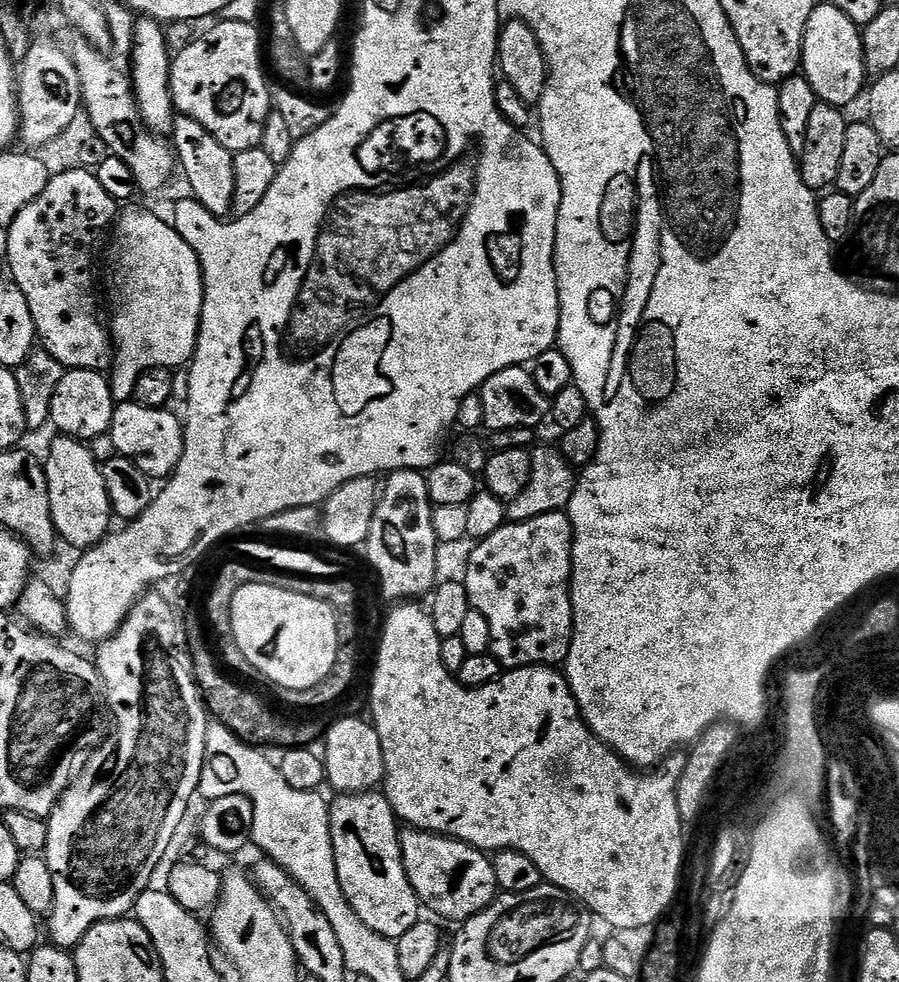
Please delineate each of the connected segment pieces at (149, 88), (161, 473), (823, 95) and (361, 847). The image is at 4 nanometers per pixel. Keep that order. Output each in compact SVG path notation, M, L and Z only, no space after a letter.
M147 18L137 19L133 50L130 55L132 66L128 68L129 79L132 81L132 92L135 94L135 102L139 108L139 116L143 120L144 128L161 138L172 134L176 117L170 90L171 57L168 33L162 27L161 21Z
M135 402L117 403L112 415L110 435L116 447L115 455L132 460L134 466L142 470L142 474L156 482L171 476L182 458L184 426L181 417L175 416L172 410L147 408Z
M827 2L817 3L816 9L810 14L810 22L806 22L806 34L804 35L800 62L802 74L810 82L819 103L832 104L835 108L844 110L847 109L847 104L854 103L859 96L861 99L866 88L866 80L864 84L864 76L866 77L864 39L861 29L850 18L846 18L846 14L842 14L840 10L830 6Z
M376 790L340 794L335 799L336 801L331 801L328 818L334 862L338 868L338 882L342 884L350 906L354 906L354 914L358 914L358 918L362 918L362 922L366 922L370 930L388 939L397 940L421 919L422 905L406 878L400 849L401 829L398 827L394 810L388 799Z

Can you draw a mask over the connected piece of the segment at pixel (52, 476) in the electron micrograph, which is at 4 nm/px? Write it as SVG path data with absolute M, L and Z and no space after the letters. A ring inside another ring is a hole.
M57 435L55 439L48 448L48 460L43 461L43 466L50 494L50 514L57 537L72 548L95 548L109 535L111 528L108 527L114 523L110 494L106 494L104 485L104 473L101 465L91 456L87 443L62 435Z

